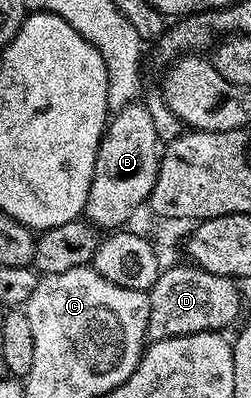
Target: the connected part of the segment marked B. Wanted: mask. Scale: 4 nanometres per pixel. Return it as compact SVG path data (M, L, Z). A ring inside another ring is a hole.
M134 101L115 111L114 117L104 128L104 138L100 141L98 156L94 160L94 176L90 184L90 196L84 205L83 217L101 232L115 232L127 227L132 221L134 208L145 205L152 194L160 171L161 153L150 112L144 107L143 101Z

